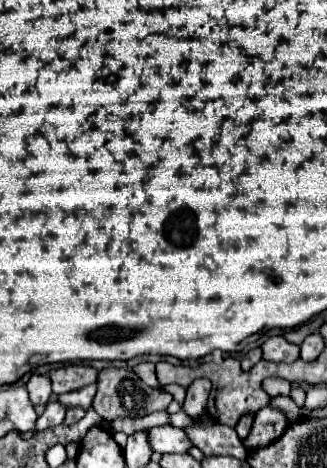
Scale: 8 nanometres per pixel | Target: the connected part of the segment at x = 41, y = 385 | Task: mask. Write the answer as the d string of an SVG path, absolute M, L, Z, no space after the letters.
M34 374L28 384L26 384L28 392L30 392L30 400L34 406L46 406L52 398L52 388L50 388L50 378L44 374Z

